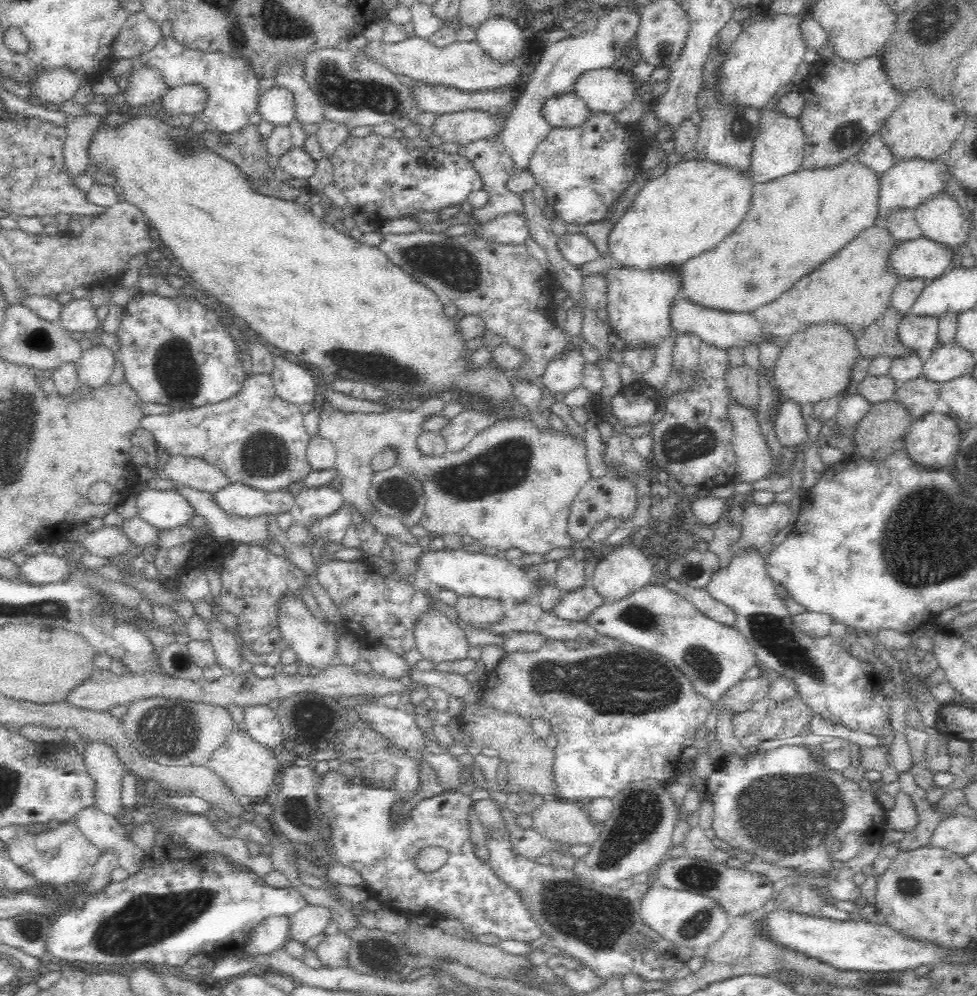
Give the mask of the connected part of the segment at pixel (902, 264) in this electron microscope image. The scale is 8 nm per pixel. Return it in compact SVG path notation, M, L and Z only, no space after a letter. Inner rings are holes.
M926 236L908 240L893 250L891 265L902 277L938 278L954 266L954 247Z

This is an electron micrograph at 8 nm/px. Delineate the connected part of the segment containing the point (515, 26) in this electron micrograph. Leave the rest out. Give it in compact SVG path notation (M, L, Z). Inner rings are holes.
M501 15L480 22L476 27L475 41L496 60L510 60L528 50L518 21Z

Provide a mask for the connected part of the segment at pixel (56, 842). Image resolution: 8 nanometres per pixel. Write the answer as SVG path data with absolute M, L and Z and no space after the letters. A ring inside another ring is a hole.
M73 822L63 823L56 830L41 835L22 835L9 841L7 855L24 873L30 875L39 885L50 883L54 886L66 884L75 887L85 878L94 864L98 862L101 852L76 827Z

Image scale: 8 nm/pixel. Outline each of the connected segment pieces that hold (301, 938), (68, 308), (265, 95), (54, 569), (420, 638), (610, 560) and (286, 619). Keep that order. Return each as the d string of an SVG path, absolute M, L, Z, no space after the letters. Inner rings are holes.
M306 904L290 916L291 939L304 943L316 934L324 933L324 929L333 919L333 912L329 906L321 904Z
M85 297L72 299L63 306L62 316L58 322L62 328L70 333L96 332L100 330L102 322L98 321L96 309Z
M276 85L268 90L260 90L257 112L262 121L272 123L274 126L289 125L295 118L294 96L289 90Z
M51 549L26 556L21 569L33 585L56 584L69 578L67 561Z
M426 614L416 624L416 645L423 659L433 664L446 660L470 658L470 644L466 634L444 614Z
M631 540L620 542L620 545L610 547L601 554L591 579L592 586L607 601L625 598L654 580L656 578L653 576L652 562L648 553L645 554L642 548L638 548Z
M288 592L277 600L277 628L280 630L285 648L294 651L297 662L315 667L318 670L325 669L336 661L336 639L334 634L316 613L310 612L301 595Z

